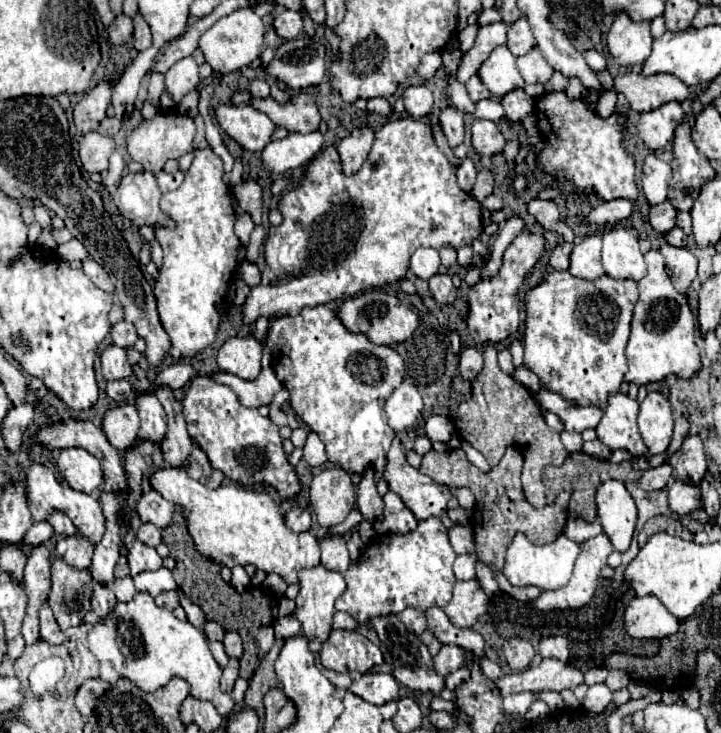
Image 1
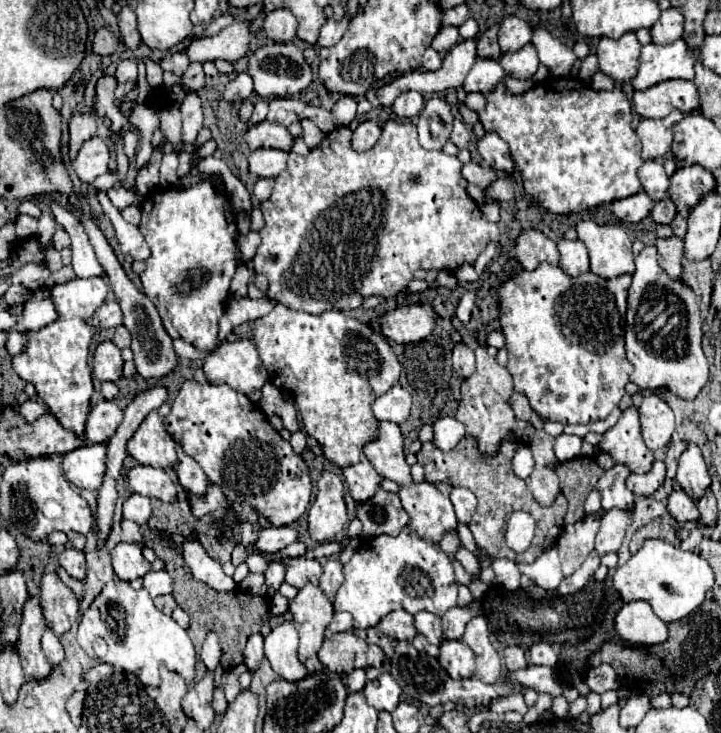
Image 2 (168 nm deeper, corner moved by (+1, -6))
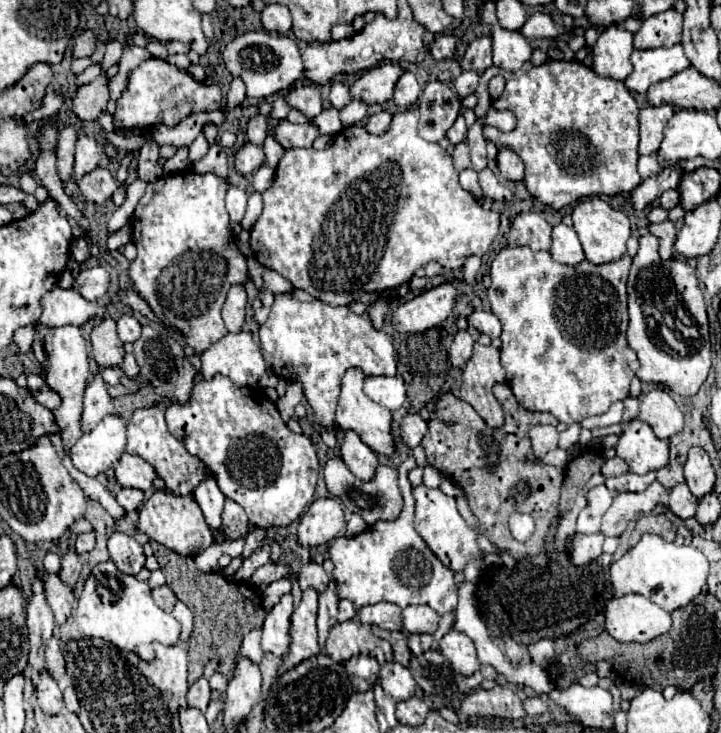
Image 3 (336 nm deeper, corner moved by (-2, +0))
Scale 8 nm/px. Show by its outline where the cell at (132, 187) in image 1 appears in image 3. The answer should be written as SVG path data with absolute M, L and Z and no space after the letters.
M95 168L95 170L87 172L85 176L81 176L81 180L77 180L77 186L79 186L79 190L87 202L103 204L105 200L111 198L111 194L115 192L115 188L119 184L109 170Z

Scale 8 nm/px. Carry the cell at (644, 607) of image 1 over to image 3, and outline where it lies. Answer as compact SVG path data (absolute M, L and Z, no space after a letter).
M639 594L611 598L605 606L605 630L619 642L651 642L671 630L671 614Z

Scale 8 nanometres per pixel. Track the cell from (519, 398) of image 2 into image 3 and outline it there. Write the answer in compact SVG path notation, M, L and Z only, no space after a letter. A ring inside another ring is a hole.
M495 384L493 394L505 414L505 424L501 428L489 428L485 420L471 408L471 404L447 392L439 396L435 410L431 412L429 432L423 438L421 446L425 448L427 462L463 488L471 512L477 516L479 526L485 530L485 536L515 560L529 558L531 566L535 566L537 572L543 572L547 568L545 536L551 520L559 514L557 506L563 470L529 458L529 454L533 454L533 448L527 432L531 424L557 426L557 420L551 414L527 412L525 408L521 408L507 384ZM515 512L525 512L535 518L535 532L527 542L517 542L509 532L507 520Z

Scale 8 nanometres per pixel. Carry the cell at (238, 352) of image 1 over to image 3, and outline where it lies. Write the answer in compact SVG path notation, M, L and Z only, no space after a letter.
M249 332L225 334L201 354L201 362L201 374L205 380L223 374L235 386L255 388L259 378L267 372L263 354Z

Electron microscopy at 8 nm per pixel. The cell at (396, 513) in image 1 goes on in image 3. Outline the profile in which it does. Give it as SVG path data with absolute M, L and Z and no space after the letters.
M333 456L333 458L327 460L323 474L325 474L327 490L335 498L339 498L349 512L359 514L369 526L375 524L377 520L395 520L395 516L399 516L399 512L403 508L403 498L401 498L401 492L399 492L399 486L397 486L397 470L393 470L391 466L379 464L377 470L375 470L375 478L365 482L365 480L355 478L349 472L349 468L341 460L341 456Z

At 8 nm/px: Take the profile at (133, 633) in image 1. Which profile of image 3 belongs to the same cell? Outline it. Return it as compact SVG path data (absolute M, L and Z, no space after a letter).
M105 560L91 570L77 602L75 620L83 636L103 638L143 660L155 656L153 644L179 644L179 622L153 602L147 582L119 572L113 560Z

